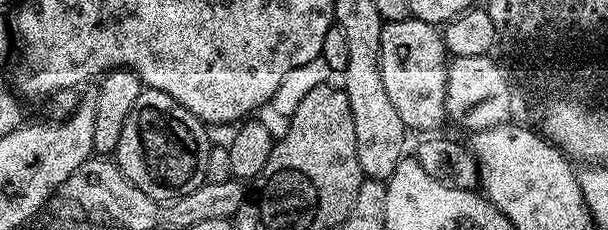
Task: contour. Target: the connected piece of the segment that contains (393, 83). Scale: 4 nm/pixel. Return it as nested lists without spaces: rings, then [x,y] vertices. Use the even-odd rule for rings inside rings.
[[[409,16],[405,21],[389,21],[382,31],[382,47],[380,48],[380,70],[382,83],[386,86],[386,95],[390,95],[390,103],[402,115],[402,123],[409,129],[421,129],[421,134],[428,135],[440,124],[445,124],[446,112],[446,50],[441,30],[437,26],[419,21],[417,17]]]

